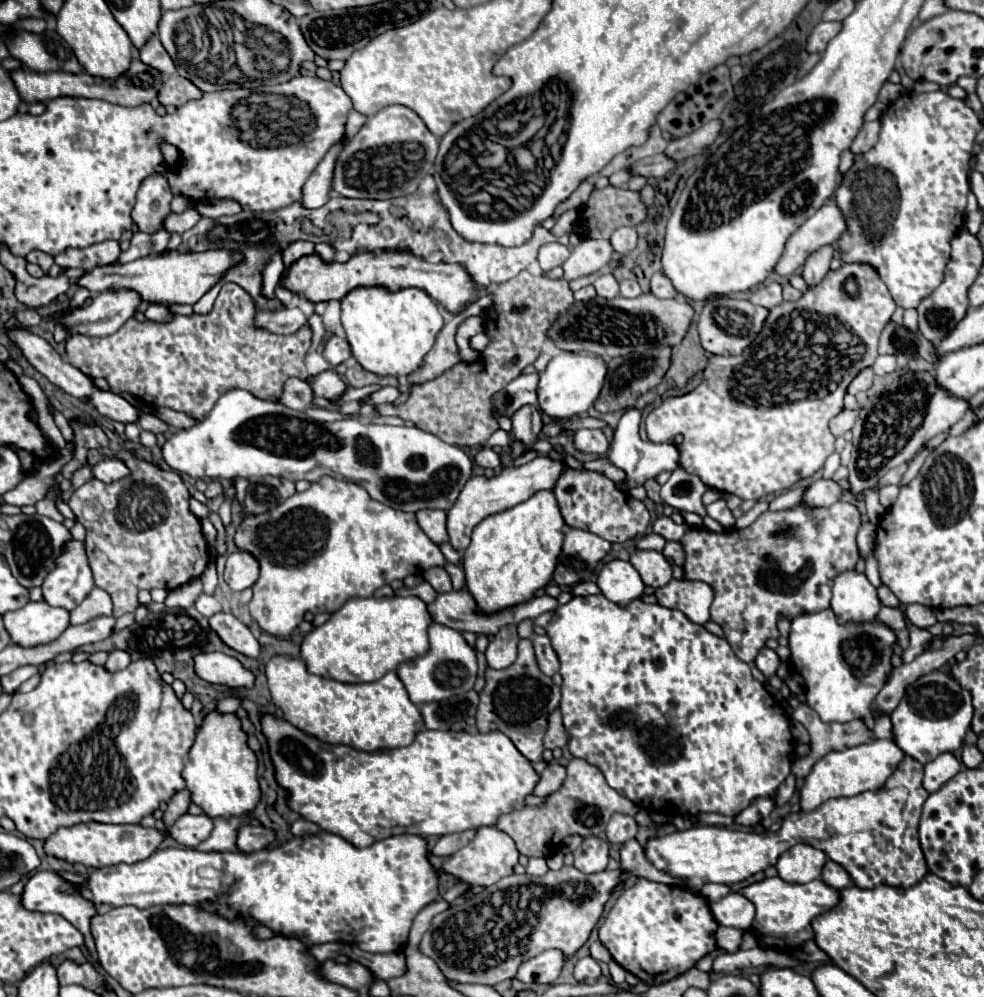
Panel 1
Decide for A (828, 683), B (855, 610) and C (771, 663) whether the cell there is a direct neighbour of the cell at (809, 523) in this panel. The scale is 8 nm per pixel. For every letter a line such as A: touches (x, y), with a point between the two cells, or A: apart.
A: touches (809, 612)
B: touches (833, 583)
C: touches (757, 653)

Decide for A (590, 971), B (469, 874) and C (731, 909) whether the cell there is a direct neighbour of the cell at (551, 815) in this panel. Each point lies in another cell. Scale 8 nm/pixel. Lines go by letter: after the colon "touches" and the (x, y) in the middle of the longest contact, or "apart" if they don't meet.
A: apart
B: touches (509, 836)
C: apart

